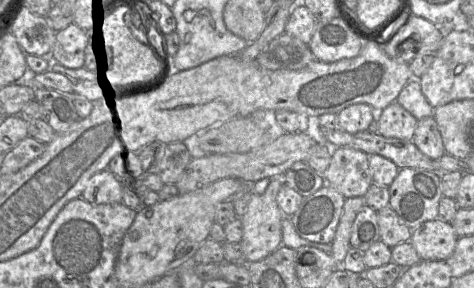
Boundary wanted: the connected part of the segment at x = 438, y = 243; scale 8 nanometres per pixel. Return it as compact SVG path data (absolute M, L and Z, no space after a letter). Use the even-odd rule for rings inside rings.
M435 219L412 229L409 241L421 260L445 260L453 254L458 238L450 222Z

